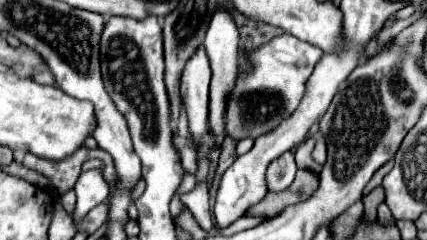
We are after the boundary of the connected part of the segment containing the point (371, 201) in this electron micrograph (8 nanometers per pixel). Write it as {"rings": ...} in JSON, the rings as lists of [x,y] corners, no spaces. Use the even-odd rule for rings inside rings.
{"rings":[[[382,187],[372,189],[362,201],[364,201],[364,215],[368,217],[368,223],[376,221],[376,207],[384,201],[384,189]]]}

